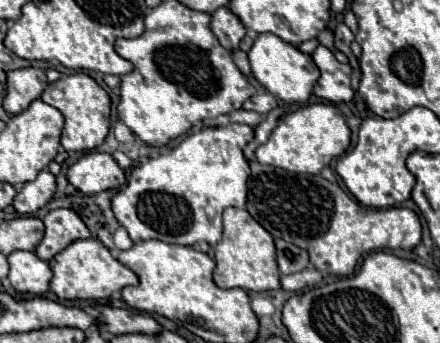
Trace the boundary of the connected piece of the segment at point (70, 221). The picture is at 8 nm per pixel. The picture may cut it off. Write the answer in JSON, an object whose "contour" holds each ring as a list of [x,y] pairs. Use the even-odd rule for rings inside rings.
{"contour":[[[69,208],[51,210],[43,218],[43,222],[45,222],[45,236],[35,250],[35,254],[43,260],[51,260],[57,252],[65,250],[75,240],[91,238],[91,232],[85,226],[85,222]]]}

